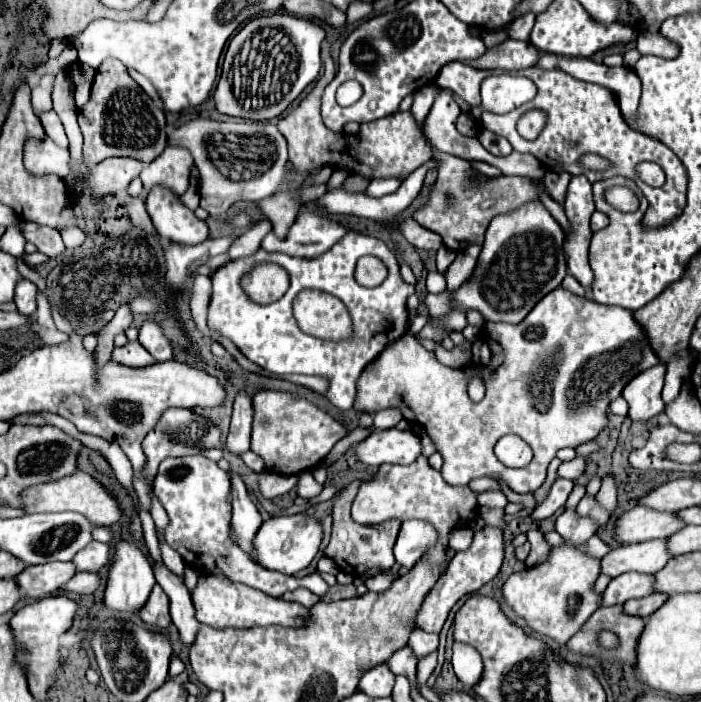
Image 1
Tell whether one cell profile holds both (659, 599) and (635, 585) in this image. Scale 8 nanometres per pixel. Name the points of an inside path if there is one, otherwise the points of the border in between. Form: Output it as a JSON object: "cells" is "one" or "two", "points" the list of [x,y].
{"cells":"two","points":[[623,605],[626,602],[628,602],[628,600],[645,598],[646,596],[649,596],[650,594],[653,594],[657,591]]}

